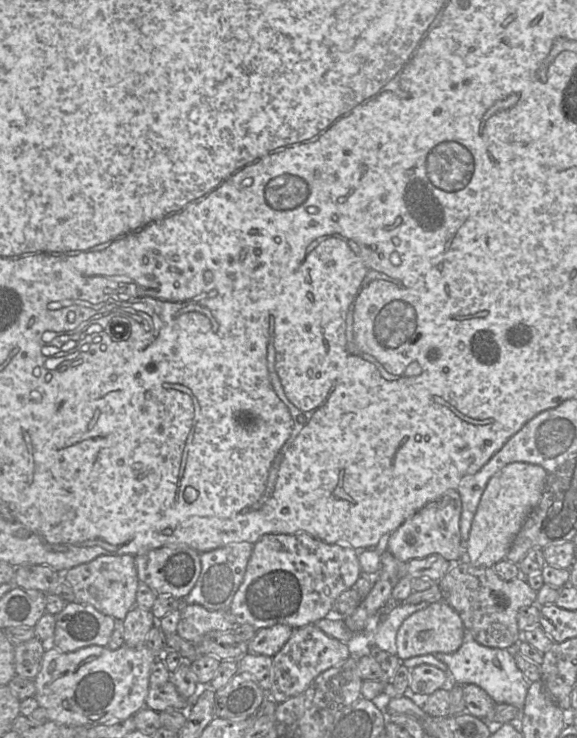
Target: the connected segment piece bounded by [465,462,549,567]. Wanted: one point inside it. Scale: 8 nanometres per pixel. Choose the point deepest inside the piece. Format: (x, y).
(513, 492)

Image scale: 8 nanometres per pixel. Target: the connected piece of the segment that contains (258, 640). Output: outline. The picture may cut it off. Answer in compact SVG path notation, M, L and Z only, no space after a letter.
M283 624L258 630L248 643L248 653L273 657L292 635L293 628Z

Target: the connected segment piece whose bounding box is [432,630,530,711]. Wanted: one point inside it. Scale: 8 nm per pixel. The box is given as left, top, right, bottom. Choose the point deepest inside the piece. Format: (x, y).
(495, 670)

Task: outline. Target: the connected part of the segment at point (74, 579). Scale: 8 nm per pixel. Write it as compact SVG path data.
M133 555L99 556L90 562L66 570L62 576L72 587L76 603L89 604L117 622L123 621L128 611L136 605L140 581Z

